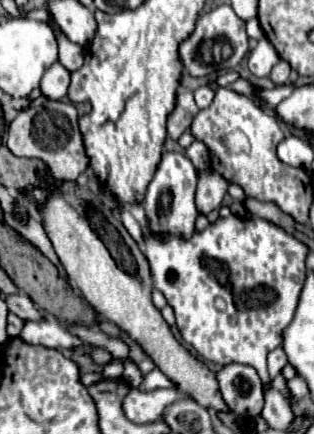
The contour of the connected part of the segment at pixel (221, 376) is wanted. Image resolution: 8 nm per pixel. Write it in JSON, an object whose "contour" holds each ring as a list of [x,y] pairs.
{"contour":[[[225,365],[217,371],[221,395],[239,417],[257,417],[263,409],[261,379],[249,365]]]}

